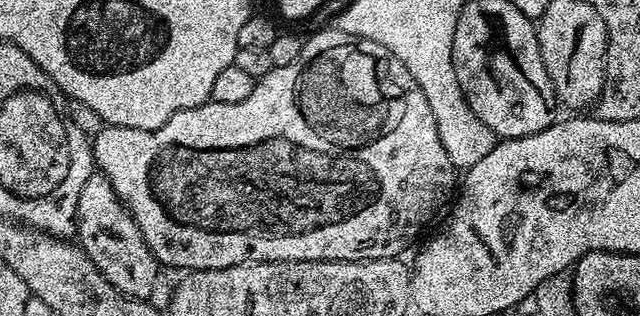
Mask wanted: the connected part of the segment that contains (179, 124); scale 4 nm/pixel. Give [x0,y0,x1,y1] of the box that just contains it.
[91,28,459,272]

